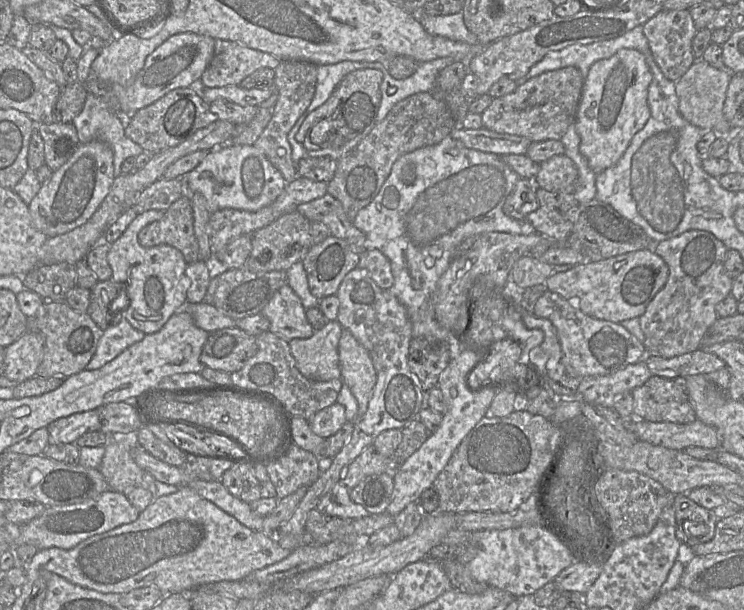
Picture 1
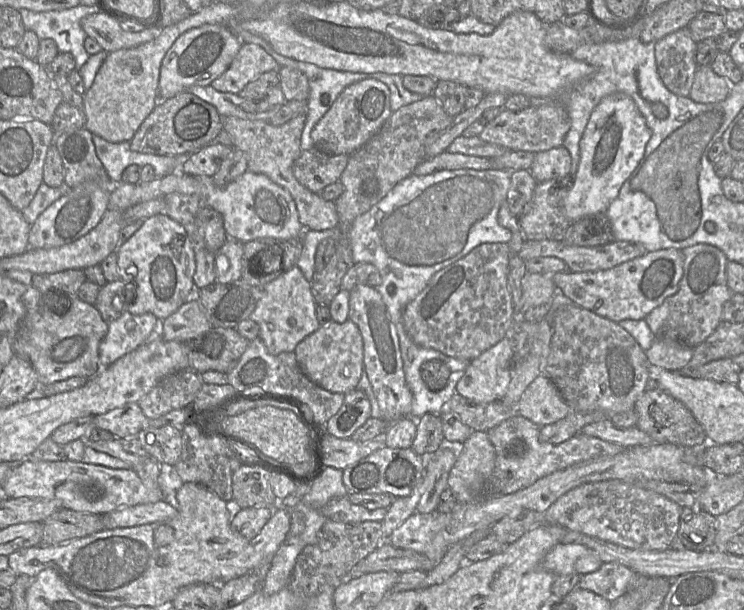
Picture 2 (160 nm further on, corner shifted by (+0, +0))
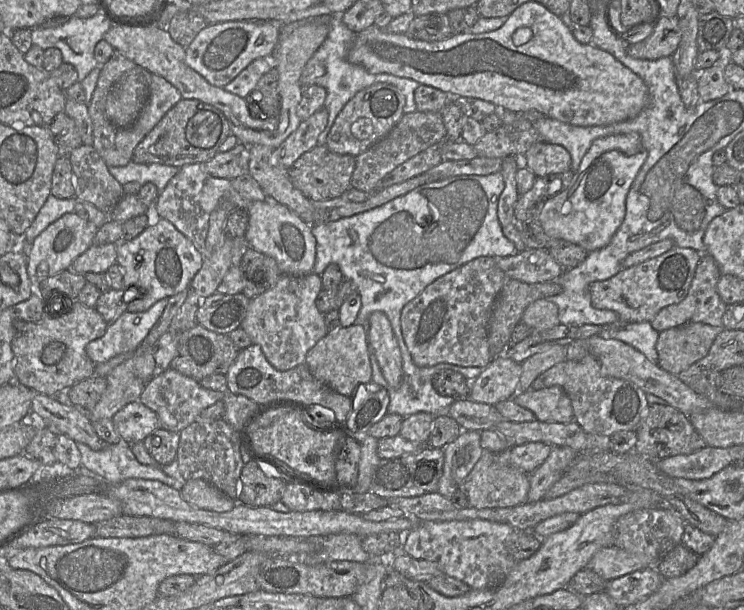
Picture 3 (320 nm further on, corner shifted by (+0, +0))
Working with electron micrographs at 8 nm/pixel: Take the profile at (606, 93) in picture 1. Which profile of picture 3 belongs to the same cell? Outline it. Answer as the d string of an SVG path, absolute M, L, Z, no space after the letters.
M638 133L596 139L582 158L571 185L543 204L539 221L547 236L575 243L588 253L605 247L624 220L627 193L646 158Z

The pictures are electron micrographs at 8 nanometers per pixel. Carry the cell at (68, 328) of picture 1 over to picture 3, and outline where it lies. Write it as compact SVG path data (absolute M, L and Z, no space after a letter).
M63 299L64 302L55 308L56 311L50 308L50 303L54 301L45 301L44 313L38 322L17 324L18 331L11 344L14 354L14 381L47 396L58 396L75 383L94 375L96 364L87 356L86 345L103 336L108 327L94 307L86 307L76 299Z

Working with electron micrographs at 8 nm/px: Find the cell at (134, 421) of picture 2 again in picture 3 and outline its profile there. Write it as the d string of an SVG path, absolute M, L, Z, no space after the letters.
M140 401L125 405L112 417L112 422L122 442L127 444L143 442L160 427L156 413Z

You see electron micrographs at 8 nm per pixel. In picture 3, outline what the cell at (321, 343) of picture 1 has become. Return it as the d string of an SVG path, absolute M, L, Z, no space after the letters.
M358 323L329 331L307 353L305 364L318 380L334 391L352 397L360 384L372 381L372 366L366 328Z

